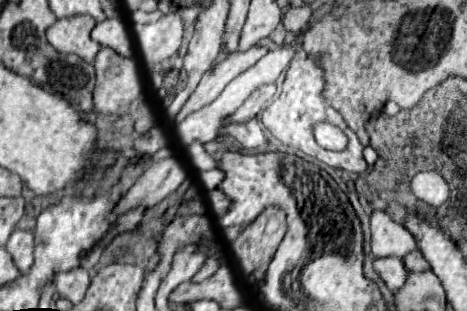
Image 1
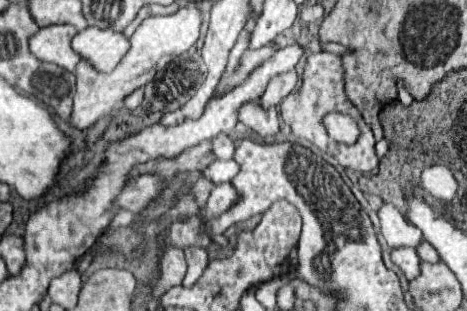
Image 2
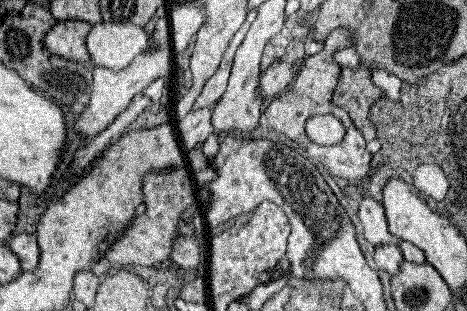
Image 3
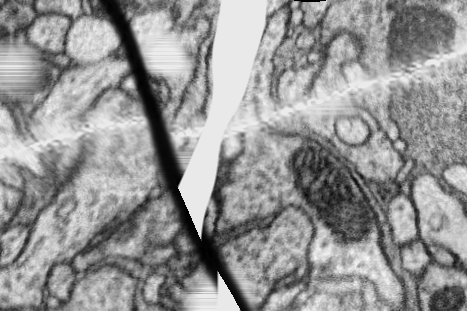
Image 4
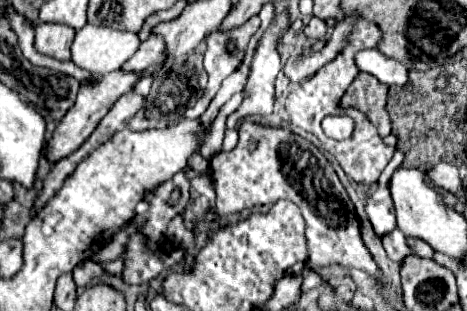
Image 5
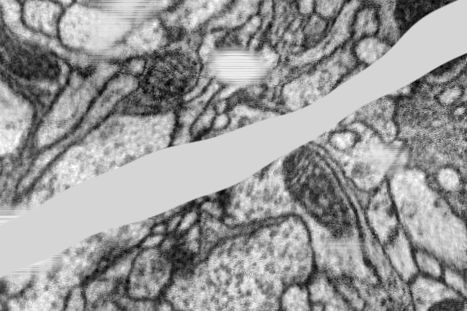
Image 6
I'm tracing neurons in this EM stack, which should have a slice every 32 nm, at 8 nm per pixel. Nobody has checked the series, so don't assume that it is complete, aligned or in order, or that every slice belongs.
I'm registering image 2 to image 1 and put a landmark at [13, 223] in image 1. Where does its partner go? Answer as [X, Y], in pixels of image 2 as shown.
[3, 228]

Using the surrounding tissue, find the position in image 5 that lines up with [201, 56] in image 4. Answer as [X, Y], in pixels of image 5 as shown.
[245, 47]

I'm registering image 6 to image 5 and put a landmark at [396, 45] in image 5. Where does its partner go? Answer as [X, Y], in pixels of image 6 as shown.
[386, 27]

